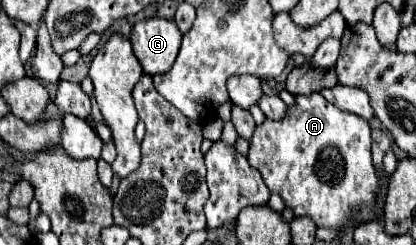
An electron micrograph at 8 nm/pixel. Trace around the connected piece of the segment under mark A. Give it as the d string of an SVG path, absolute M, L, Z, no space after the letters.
M312 92L310 96L296 96L296 104L288 108L286 118L274 122L266 120L256 126L250 138L248 160L254 168L260 170L264 184L282 196L288 208L294 210L296 216L310 214L316 226L338 226L354 206L366 204L374 200L374 192L378 186L372 156L370 156L370 124L358 114L348 114L338 106L330 104L320 92Z

